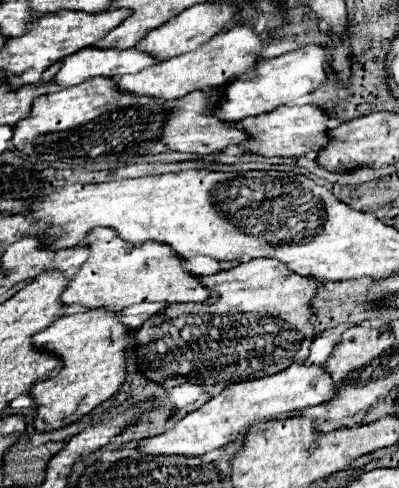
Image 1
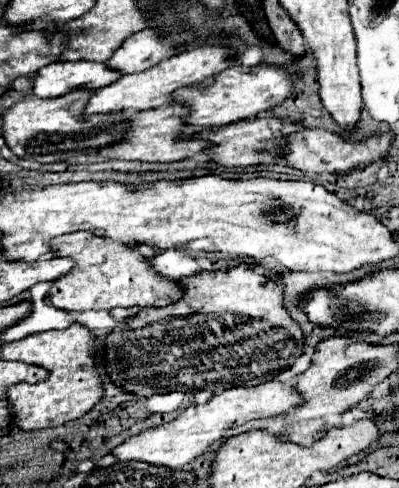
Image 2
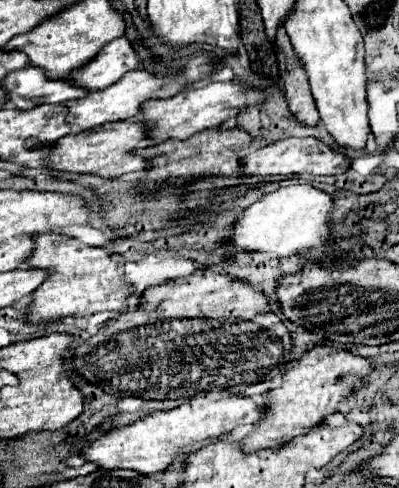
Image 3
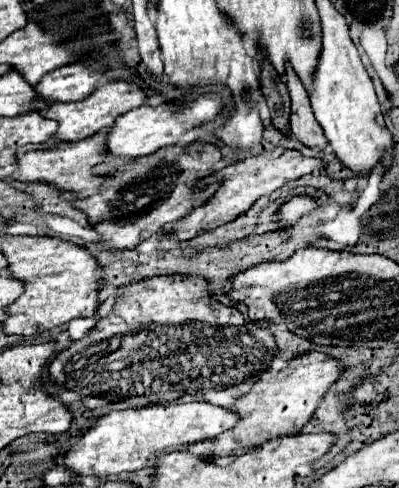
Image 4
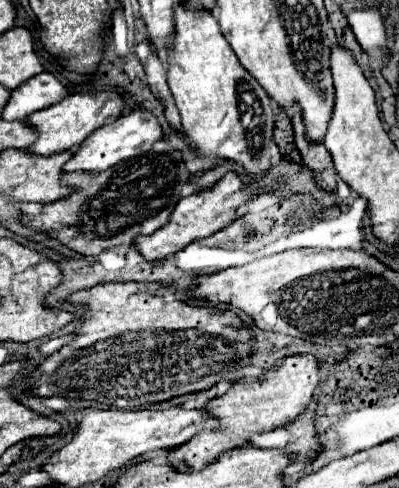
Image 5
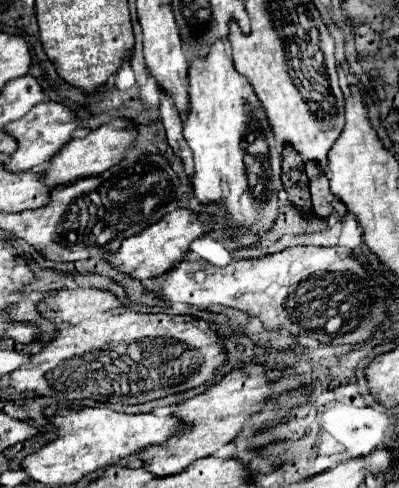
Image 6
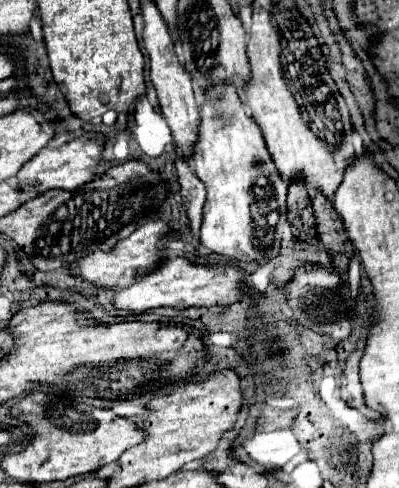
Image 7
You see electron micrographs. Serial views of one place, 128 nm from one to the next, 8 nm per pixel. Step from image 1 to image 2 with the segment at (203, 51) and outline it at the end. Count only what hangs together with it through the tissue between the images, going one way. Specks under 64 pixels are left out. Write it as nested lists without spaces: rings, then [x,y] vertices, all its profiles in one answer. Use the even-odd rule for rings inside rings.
[[[198,46],[192,50],[184,50],[176,56],[170,56],[156,66],[136,72],[136,74],[126,74],[108,88],[100,88],[100,92],[92,92],[84,114],[114,114],[114,112],[126,112],[126,110],[152,110],[152,108],[162,108],[170,104],[170,96],[174,90],[192,86],[196,82],[206,80],[208,76],[220,74],[224,68],[230,66],[230,56],[228,48],[224,46]]]

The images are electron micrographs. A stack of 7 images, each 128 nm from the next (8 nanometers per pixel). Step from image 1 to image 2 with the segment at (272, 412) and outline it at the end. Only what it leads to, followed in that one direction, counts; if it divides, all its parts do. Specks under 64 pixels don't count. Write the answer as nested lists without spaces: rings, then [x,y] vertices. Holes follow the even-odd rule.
[[[270,380],[254,388],[228,388],[216,394],[206,404],[192,404],[176,420],[168,424],[148,428],[138,436],[130,436],[128,440],[124,440],[120,446],[112,450],[112,456],[120,462],[138,460],[152,466],[164,466],[168,470],[176,470],[190,464],[196,456],[204,454],[210,444],[222,438],[222,432],[230,428],[238,428],[250,420],[268,418],[268,416],[286,416],[296,406],[300,406],[300,396],[296,396],[292,388],[286,388],[278,380]]]

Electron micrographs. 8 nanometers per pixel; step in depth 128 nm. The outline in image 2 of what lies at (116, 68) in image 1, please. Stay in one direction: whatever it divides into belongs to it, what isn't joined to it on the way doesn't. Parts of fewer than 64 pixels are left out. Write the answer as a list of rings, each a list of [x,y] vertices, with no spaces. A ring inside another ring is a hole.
[[[54,62],[32,74],[32,94],[36,98],[58,98],[72,90],[98,90],[112,84],[116,72],[96,62]]]

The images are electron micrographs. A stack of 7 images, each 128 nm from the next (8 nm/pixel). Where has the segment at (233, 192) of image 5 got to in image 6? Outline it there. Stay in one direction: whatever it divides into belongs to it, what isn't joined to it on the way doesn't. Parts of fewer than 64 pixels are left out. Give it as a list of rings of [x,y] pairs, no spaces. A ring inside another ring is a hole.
[[[178,208],[170,214],[166,214],[156,224],[150,224],[144,232],[138,232],[134,236],[126,238],[116,252],[108,254],[108,264],[112,268],[116,268],[118,272],[122,272],[124,276],[130,276],[130,278],[136,278],[136,280],[146,280],[146,278],[160,276],[166,270],[170,270],[176,260],[180,260],[184,254],[188,254],[190,242],[200,238],[210,226],[212,224],[200,222],[194,212]]]

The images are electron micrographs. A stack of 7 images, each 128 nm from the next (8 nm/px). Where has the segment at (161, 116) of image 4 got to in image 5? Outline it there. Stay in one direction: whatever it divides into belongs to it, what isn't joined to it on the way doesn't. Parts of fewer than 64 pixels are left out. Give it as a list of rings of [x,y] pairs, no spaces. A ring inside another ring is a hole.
[[[132,110],[126,116],[106,122],[102,128],[92,132],[92,136],[88,136],[80,146],[76,146],[72,158],[64,164],[64,172],[76,172],[76,170],[102,172],[106,168],[116,166],[122,160],[146,154],[148,150],[152,150],[152,144],[158,140],[162,140],[162,128],[156,122],[154,114],[148,110]]]

